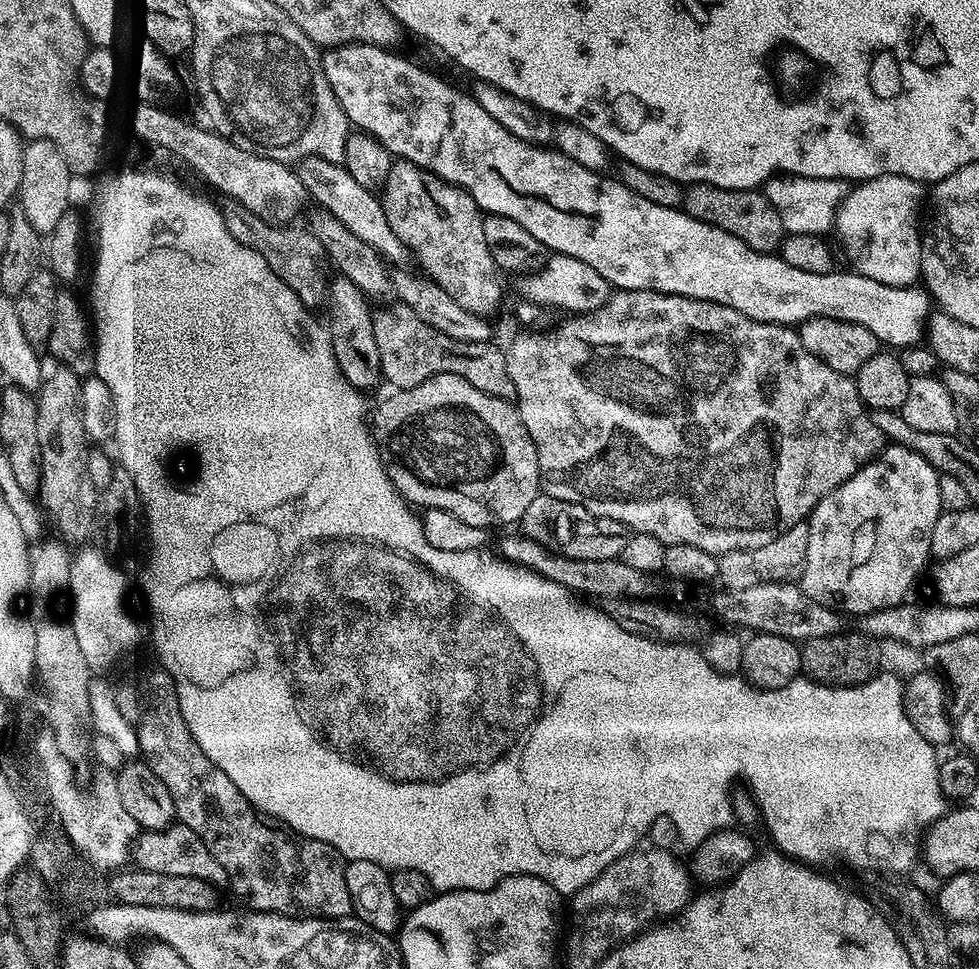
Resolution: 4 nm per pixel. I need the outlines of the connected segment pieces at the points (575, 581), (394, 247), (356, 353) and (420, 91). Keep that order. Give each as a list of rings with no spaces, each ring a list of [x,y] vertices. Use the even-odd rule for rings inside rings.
[[[523,534],[504,536],[500,540],[498,552],[509,564],[519,564],[522,568],[528,568],[532,572],[538,573],[539,576],[545,576],[547,580],[553,580],[562,586],[566,586],[569,592],[579,594],[581,597],[592,598],[588,596],[597,596],[597,601],[600,602],[620,598],[631,593],[628,591],[635,586],[636,580],[638,580],[638,573],[630,566],[626,566],[623,559],[579,560],[566,556],[559,550],[548,552],[549,545],[547,543],[545,543],[546,545],[539,544],[538,541],[539,539],[536,536],[525,536]]]
[[[320,162],[316,164],[316,172],[320,176],[316,176],[310,180],[311,187],[320,196],[328,199],[328,204],[332,207],[331,215],[335,217],[339,223],[344,224],[358,238],[362,238],[362,242],[366,242],[380,252],[381,256],[393,265],[400,264],[404,259],[410,256],[410,250],[398,238],[398,234],[394,234],[394,230],[390,230],[390,222],[384,213],[384,205],[381,197],[375,191],[366,186],[360,185],[354,180],[347,168],[337,164]]]
[[[342,276],[333,284],[330,290],[330,300],[332,302],[330,306],[332,320],[328,322],[328,329],[329,335],[332,337],[332,349],[335,352],[335,358],[343,372],[343,376],[355,386],[357,391],[366,392],[366,389],[374,387],[382,380],[377,340],[373,334],[373,311],[371,306],[368,306],[369,299],[353,281]]]
[[[352,44],[327,49],[321,55],[323,72],[326,74],[327,81],[330,82],[330,86],[335,96],[337,96],[351,125],[355,129],[363,131],[375,138],[379,144],[383,145],[383,147],[389,151],[391,157],[409,161],[419,168],[426,169],[427,172],[432,172],[435,176],[441,176],[446,183],[454,184],[457,188],[463,188],[464,191],[472,195],[474,202],[480,209],[486,204],[488,204],[488,209],[496,208],[495,212],[492,214],[493,217],[499,217],[502,212],[508,212],[508,215],[504,218],[505,220],[509,220],[512,216],[520,216],[520,220],[524,220],[524,224],[528,224],[525,231],[532,228],[529,235],[531,235],[537,243],[545,249],[552,248],[548,250],[551,250],[553,253],[561,256],[569,256],[570,258],[578,258],[582,262],[586,262],[586,266],[594,266],[594,270],[598,270],[598,274],[602,274],[602,278],[606,278],[613,289],[665,292],[668,296],[685,296],[691,300],[706,300],[714,304],[722,304],[725,308],[733,308],[736,312],[741,312],[747,320],[757,320],[762,324],[799,326],[803,324],[805,320],[813,320],[816,317],[845,320],[850,324],[864,326],[866,330],[874,336],[877,342],[892,350],[903,350],[921,343],[922,337],[926,332],[926,325],[930,315],[930,307],[928,308],[928,304],[930,305],[930,296],[927,291],[921,290],[916,286],[909,286],[907,288],[886,286],[882,282],[874,282],[870,278],[861,276],[852,270],[847,270],[848,272],[833,270],[826,274],[810,274],[806,270],[798,270],[797,268],[790,267],[787,262],[780,259],[779,255],[769,254],[767,252],[755,252],[754,249],[743,244],[738,238],[734,238],[730,234],[726,234],[724,230],[718,230],[714,226],[710,226],[701,220],[696,220],[680,208],[667,208],[666,206],[656,205],[652,201],[643,200],[641,198],[638,199],[637,195],[628,189],[623,179],[617,178],[617,180],[607,180],[607,175],[594,172],[591,168],[582,167],[578,162],[571,160],[569,156],[563,156],[558,150],[547,152],[550,151],[547,147],[537,146],[519,140],[518,137],[512,136],[511,133],[499,124],[499,122],[492,118],[471,95],[467,96],[464,92],[455,92],[446,81],[439,80],[434,73],[418,66],[410,60],[406,60],[402,56],[392,54],[391,52],[391,49],[376,47],[373,44]],[[553,213],[562,216],[564,223],[570,224],[568,228],[569,231],[560,228],[548,228],[548,217]]]

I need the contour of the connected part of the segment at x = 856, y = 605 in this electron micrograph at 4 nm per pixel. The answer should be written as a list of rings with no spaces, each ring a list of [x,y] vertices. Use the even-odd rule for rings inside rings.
[[[885,447],[875,460],[821,498],[808,517],[812,548],[806,547],[804,572],[798,581],[803,595],[857,618],[905,603],[907,596],[904,595],[911,590],[924,563],[930,560],[930,530],[934,530],[934,522],[938,522],[941,511],[940,476],[930,462],[909,448]]]

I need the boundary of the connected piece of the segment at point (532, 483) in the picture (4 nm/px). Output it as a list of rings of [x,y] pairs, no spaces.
[[[439,373],[432,376],[428,381],[422,382],[413,388],[405,388],[395,393],[396,397],[392,400],[392,412],[396,415],[396,465],[391,465],[390,475],[393,484],[396,485],[397,492],[408,501],[409,505],[417,506],[421,504],[421,509],[437,508],[438,510],[446,510],[450,514],[454,514],[458,518],[462,518],[462,522],[470,522],[470,526],[478,526],[479,528],[487,528],[495,530],[499,524],[512,524],[523,521],[526,514],[526,508],[534,502],[534,498],[542,488],[542,473],[540,470],[540,458],[536,453],[536,444],[526,426],[520,421],[519,411],[515,407],[510,406],[511,403],[507,399],[500,399],[492,396],[490,393],[484,393],[480,389],[476,389],[470,382],[453,373]]]

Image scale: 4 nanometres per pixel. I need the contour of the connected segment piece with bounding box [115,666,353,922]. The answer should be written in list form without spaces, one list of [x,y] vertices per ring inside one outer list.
[[[163,667],[148,668],[137,676],[132,676],[121,688],[115,689],[118,708],[130,722],[130,726],[136,729],[136,737],[140,743],[140,753],[146,761],[148,768],[166,782],[166,790],[176,803],[176,814],[179,823],[186,825],[206,846],[206,850],[212,855],[215,867],[220,867],[228,875],[232,888],[245,900],[249,909],[257,912],[276,912],[280,916],[298,916],[301,918],[323,918],[333,922],[343,921],[343,916],[351,917],[352,899],[350,890],[346,890],[346,863],[340,851],[326,842],[318,842],[309,836],[301,836],[287,826],[281,826],[265,816],[259,808],[254,807],[222,774],[210,758],[198,746],[198,742],[190,734],[190,730],[184,721],[184,715],[180,713],[180,703],[176,693],[176,684],[172,675],[164,671]]]

